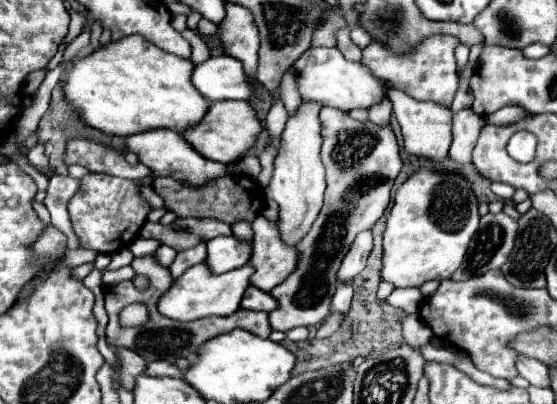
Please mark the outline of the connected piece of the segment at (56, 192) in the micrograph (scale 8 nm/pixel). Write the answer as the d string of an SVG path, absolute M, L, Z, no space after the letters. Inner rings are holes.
M53 176L49 180L47 196L43 200L43 204L47 206L47 210L51 214L51 224L55 228L59 228L69 238L67 240L69 250L79 248L79 238L75 236L75 232L71 228L71 222L69 222L69 214L67 214L67 202L77 192L77 188L79 188L79 180L75 180L71 176L63 176L63 178Z

